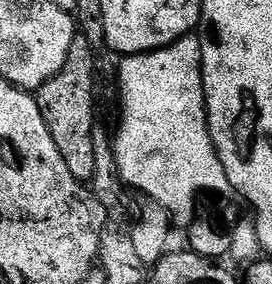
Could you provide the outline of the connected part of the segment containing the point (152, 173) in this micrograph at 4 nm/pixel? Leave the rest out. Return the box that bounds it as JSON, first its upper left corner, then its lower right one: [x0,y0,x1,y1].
[113,33,234,228]

